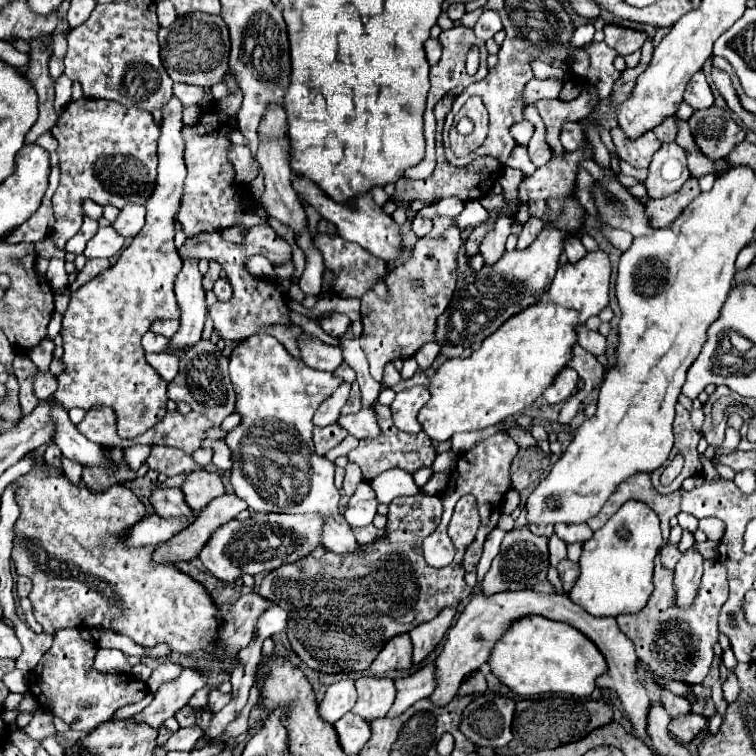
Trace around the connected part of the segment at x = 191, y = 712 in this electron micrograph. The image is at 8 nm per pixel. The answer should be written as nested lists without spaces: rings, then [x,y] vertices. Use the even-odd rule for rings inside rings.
[[[184,705],[178,713],[176,713],[176,719],[182,727],[187,727],[196,723],[196,709],[192,705]]]

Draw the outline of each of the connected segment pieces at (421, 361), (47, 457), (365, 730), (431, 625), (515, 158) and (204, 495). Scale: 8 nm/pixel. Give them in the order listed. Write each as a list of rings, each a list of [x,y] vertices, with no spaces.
[[[429,342],[422,346],[414,356],[418,369],[424,371],[430,368],[439,352],[440,346],[435,342]]]
[[[54,443],[48,445],[48,449],[44,453],[44,463],[46,463],[46,467],[54,467],[54,469],[62,471],[62,453],[58,451],[58,447]]]
[[[352,711],[338,719],[334,727],[340,739],[340,747],[346,755],[360,753],[364,743],[370,739],[370,723],[366,723],[366,719],[358,719],[358,715],[354,715]]]
[[[446,607],[432,621],[420,623],[418,627],[410,631],[410,637],[414,643],[414,663],[416,665],[424,661],[438,647],[438,643],[442,643],[456,613],[458,613],[458,607]]]
[[[516,145],[510,159],[508,159],[508,167],[514,167],[514,169],[520,169],[524,175],[532,175],[536,171],[534,163],[528,159],[528,151],[526,147],[522,145]]]
[[[194,471],[192,475],[188,475],[188,479],[182,485],[186,503],[198,513],[202,511],[214,497],[224,495],[224,483],[220,479],[220,475],[216,471]]]

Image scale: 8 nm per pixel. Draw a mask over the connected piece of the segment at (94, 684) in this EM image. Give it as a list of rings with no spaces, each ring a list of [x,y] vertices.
[[[60,629],[54,635],[54,645],[42,657],[40,665],[30,673],[30,693],[42,705],[48,707],[52,715],[66,721],[74,731],[96,729],[100,723],[110,721],[110,717],[124,705],[140,701],[148,687],[134,675],[102,675],[92,663],[96,655],[96,645],[80,637],[80,629]]]

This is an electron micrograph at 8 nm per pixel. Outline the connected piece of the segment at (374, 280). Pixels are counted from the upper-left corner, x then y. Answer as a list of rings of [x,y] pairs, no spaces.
[[[320,233],[314,237],[314,245],[322,251],[326,269],[336,271],[336,275],[338,275],[338,279],[334,281],[334,295],[338,295],[338,297],[362,297],[368,289],[374,289],[386,273],[386,261],[384,259],[370,255],[358,243],[344,241],[338,235],[322,235]]]

